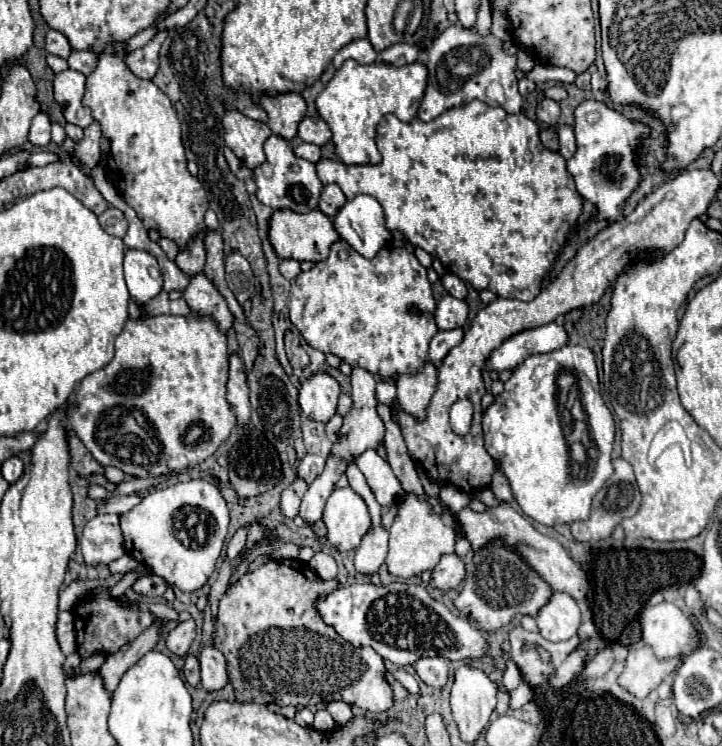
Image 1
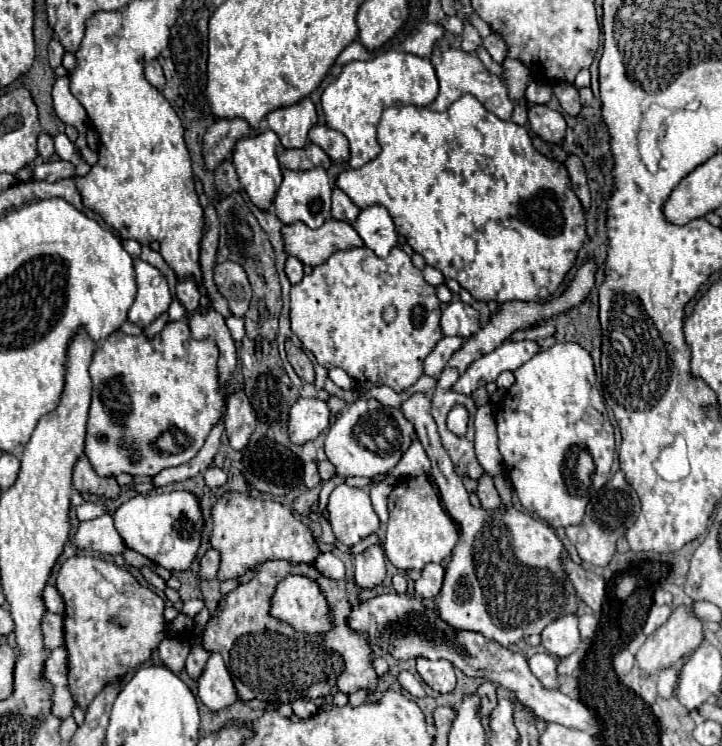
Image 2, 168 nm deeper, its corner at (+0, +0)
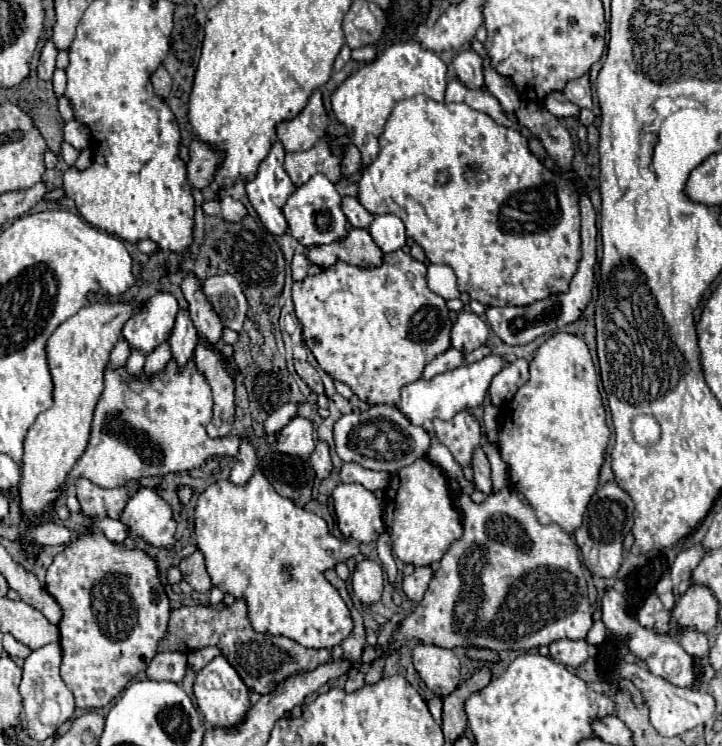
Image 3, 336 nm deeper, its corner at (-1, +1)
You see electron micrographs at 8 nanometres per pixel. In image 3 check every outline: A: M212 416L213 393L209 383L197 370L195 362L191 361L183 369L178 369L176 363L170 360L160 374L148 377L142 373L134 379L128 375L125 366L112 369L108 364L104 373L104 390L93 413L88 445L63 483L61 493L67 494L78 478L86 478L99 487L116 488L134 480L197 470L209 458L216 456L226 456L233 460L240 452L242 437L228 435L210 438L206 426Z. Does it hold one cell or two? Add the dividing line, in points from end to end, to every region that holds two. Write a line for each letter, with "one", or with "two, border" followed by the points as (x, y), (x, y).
A: one

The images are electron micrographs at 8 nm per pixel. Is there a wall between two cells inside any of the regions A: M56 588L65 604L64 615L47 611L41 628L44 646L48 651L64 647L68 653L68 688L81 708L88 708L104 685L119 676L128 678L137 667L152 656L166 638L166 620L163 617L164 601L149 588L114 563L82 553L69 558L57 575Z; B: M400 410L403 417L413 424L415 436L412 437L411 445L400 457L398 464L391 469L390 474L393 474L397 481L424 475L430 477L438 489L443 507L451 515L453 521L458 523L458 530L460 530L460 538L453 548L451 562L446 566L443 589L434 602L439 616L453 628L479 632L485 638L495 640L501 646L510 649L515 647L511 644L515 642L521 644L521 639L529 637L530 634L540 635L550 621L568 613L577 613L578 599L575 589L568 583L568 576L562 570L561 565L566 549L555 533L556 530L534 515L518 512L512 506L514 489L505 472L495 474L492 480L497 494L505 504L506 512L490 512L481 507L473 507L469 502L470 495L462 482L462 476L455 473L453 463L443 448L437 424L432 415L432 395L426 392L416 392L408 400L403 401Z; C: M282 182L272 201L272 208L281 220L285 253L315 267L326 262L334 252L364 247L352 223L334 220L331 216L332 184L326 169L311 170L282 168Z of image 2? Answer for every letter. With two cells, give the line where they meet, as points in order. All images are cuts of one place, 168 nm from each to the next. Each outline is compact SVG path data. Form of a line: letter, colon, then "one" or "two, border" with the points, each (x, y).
A: two, border (64, 615), (64, 631), (64, 646)
B: two, border (416, 436), (429, 460), (430, 476)
C: two, border (331, 217), (328, 217), (318, 227), (310, 227), (299, 220), (283, 225)

